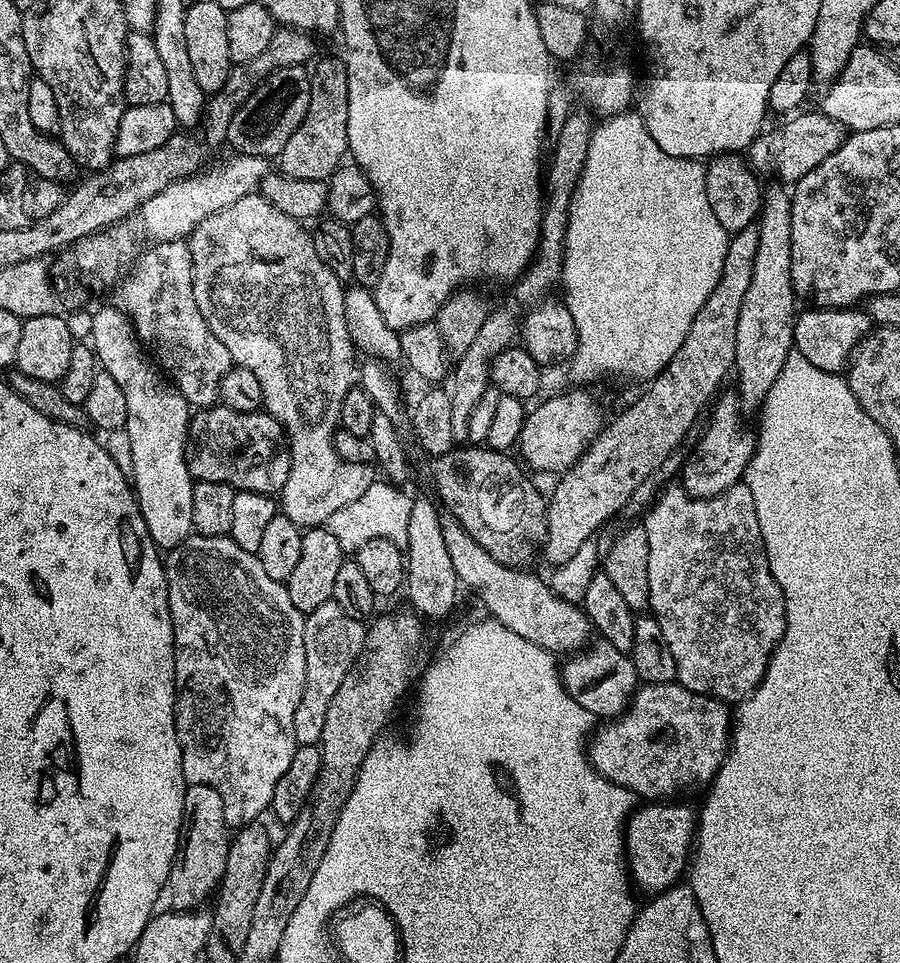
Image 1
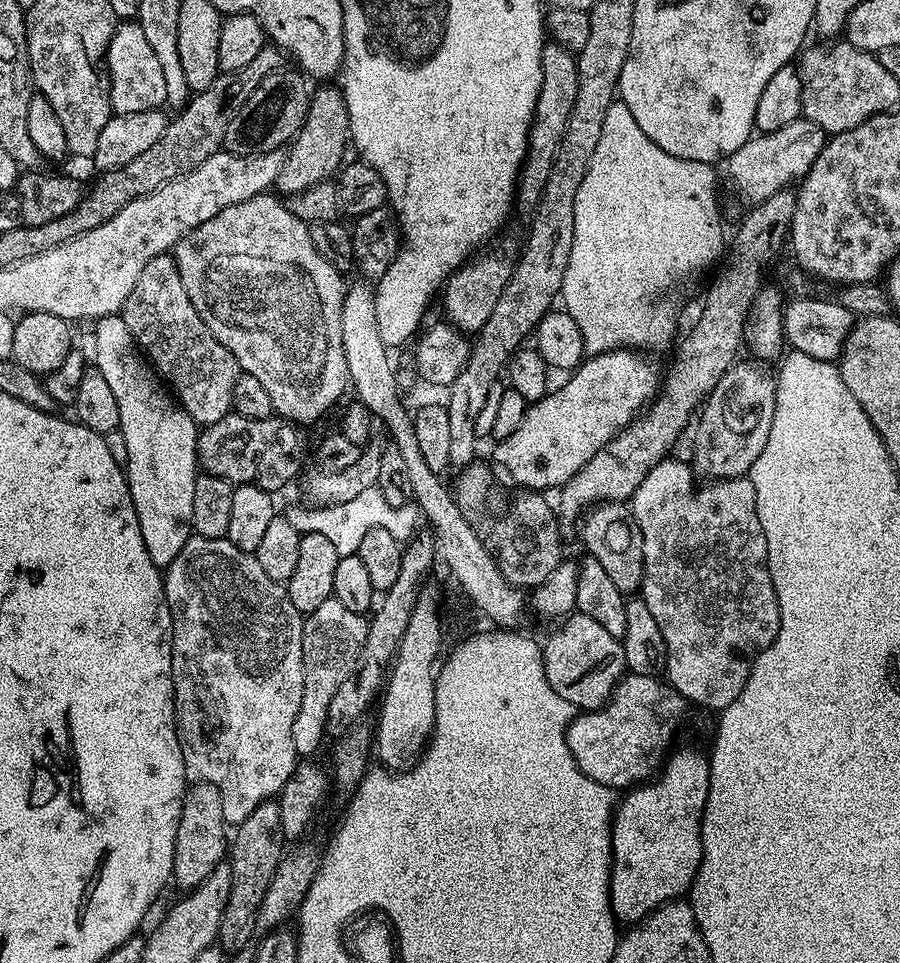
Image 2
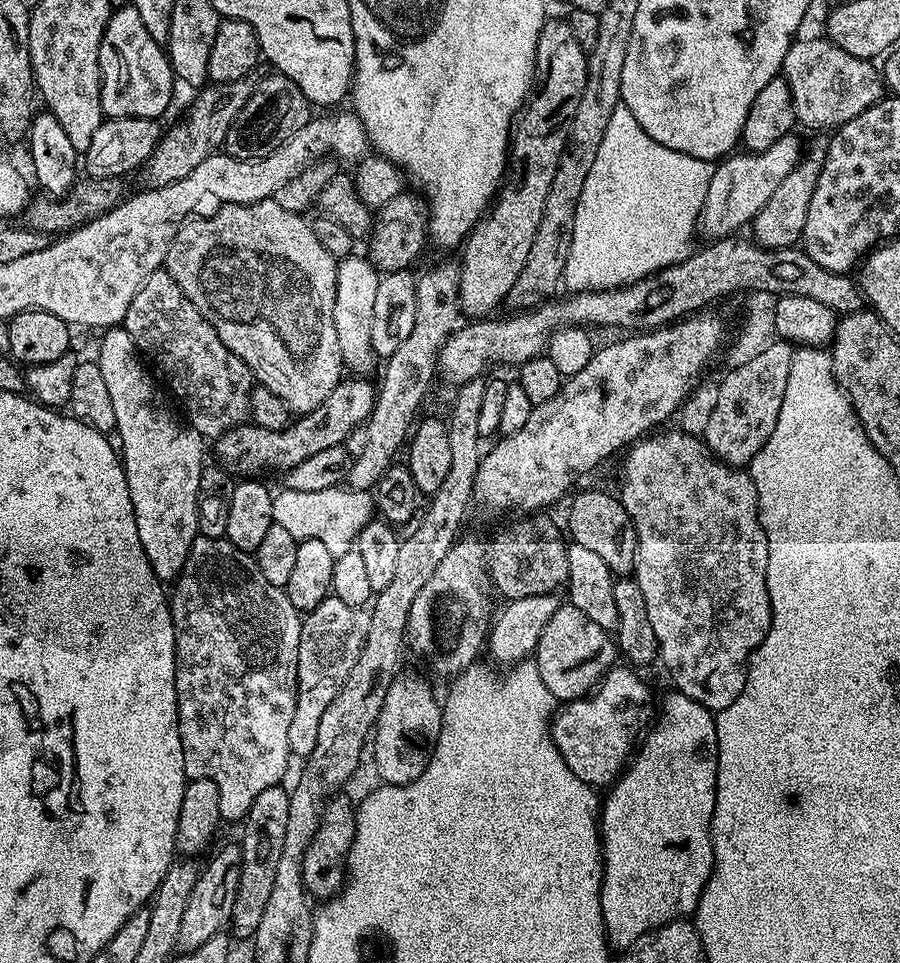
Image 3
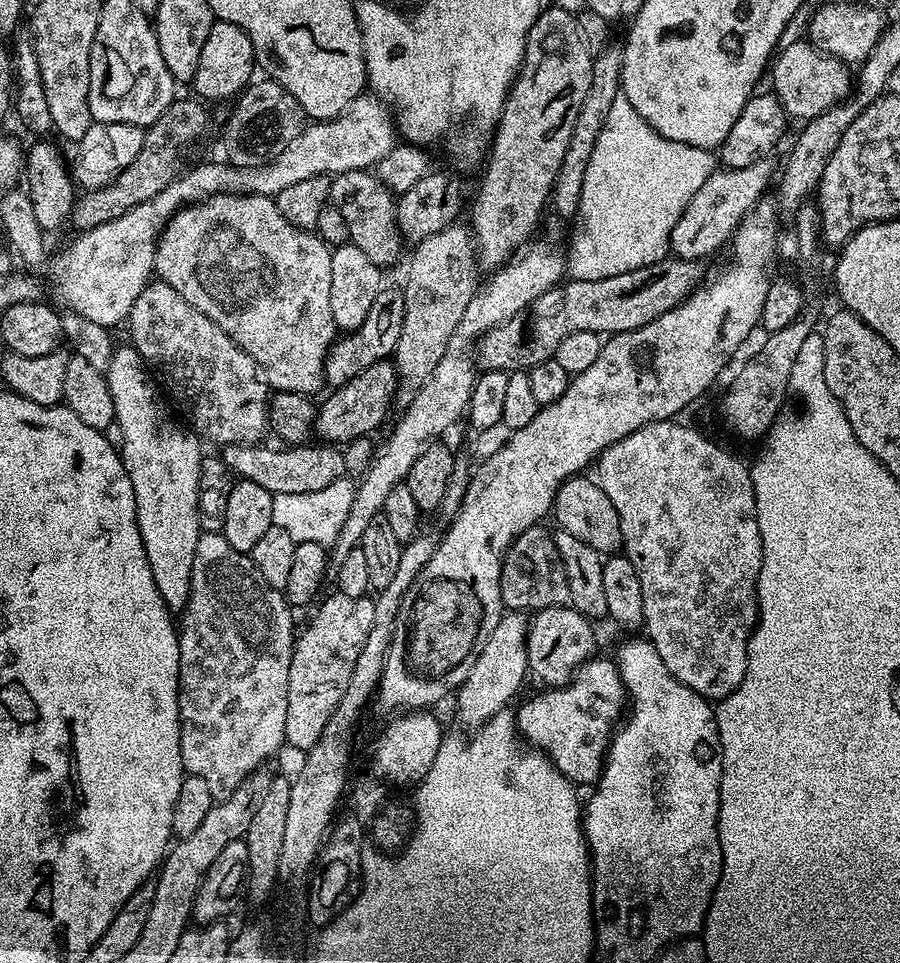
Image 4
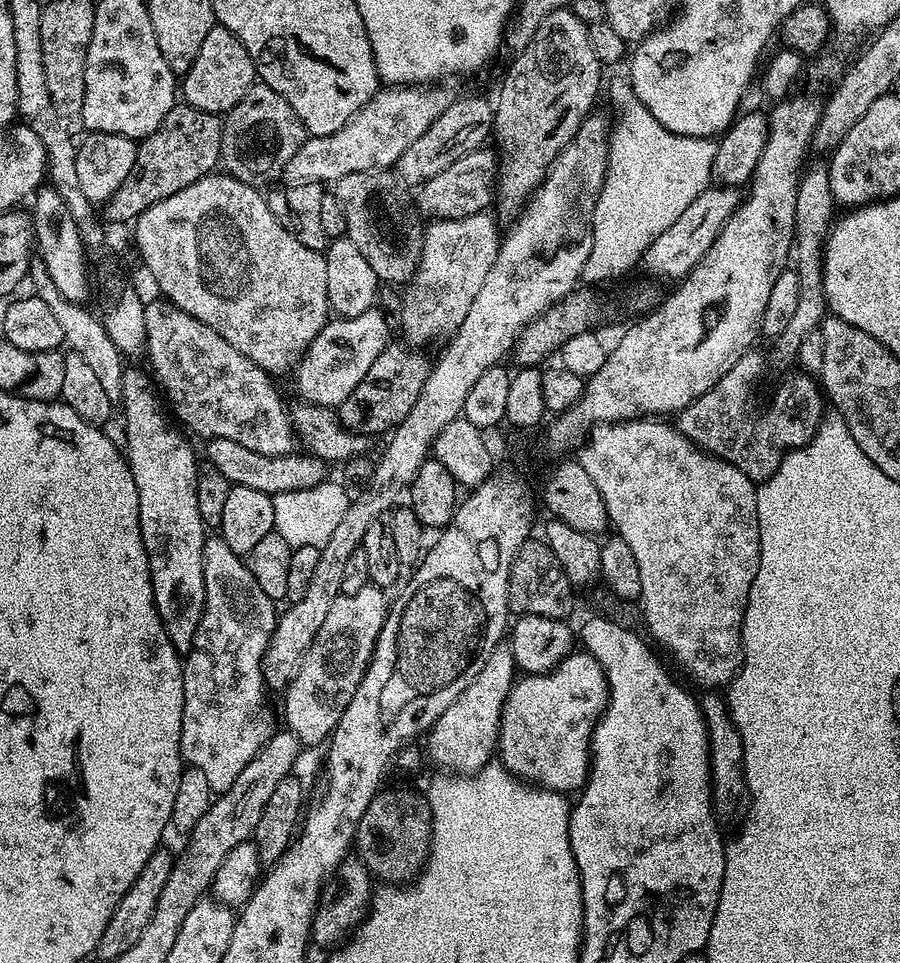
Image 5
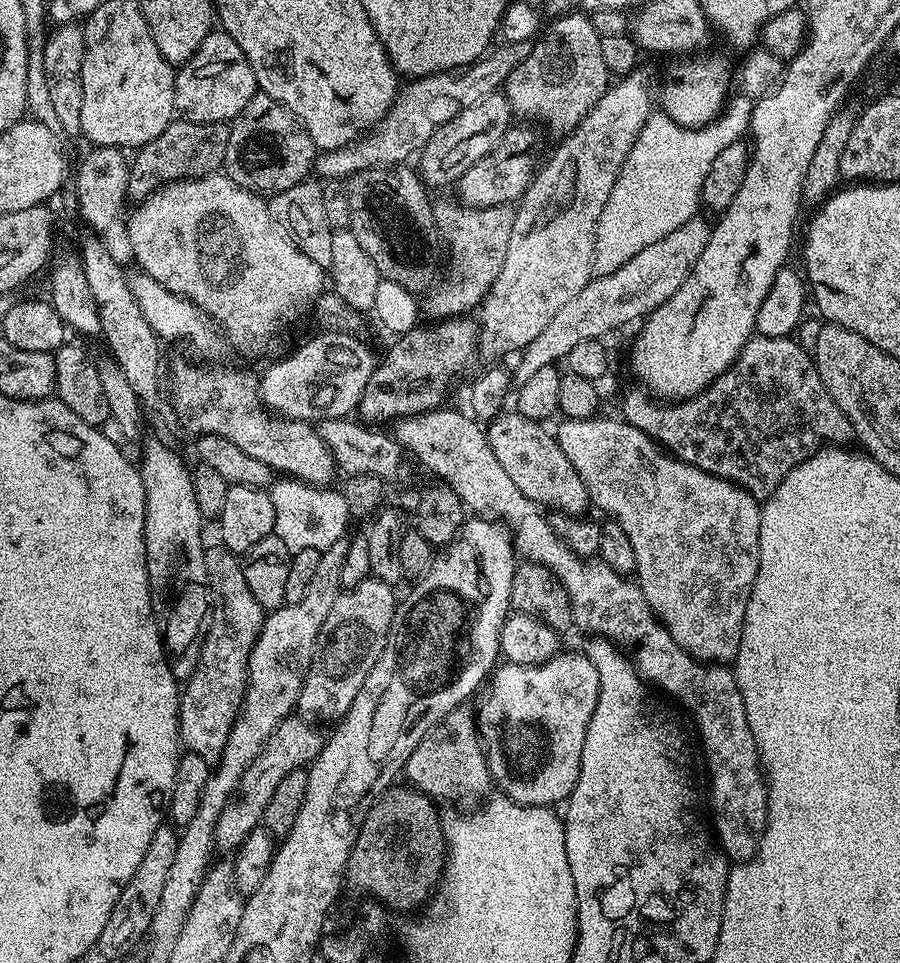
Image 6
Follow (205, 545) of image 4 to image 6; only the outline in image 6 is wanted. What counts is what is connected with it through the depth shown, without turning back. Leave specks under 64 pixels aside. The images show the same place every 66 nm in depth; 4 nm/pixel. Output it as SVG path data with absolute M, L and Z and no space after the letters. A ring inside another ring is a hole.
M214 544L214 547L212 547L212 545L207 547L205 549L205 564L208 570L209 591L211 592L213 602L205 634L198 646L198 649L200 648L200 657L196 660L196 669L193 670L192 677L188 680L188 685L183 685L182 688L182 695L180 697L180 742L187 751L200 755L206 761L216 762L221 754L223 754L223 746L227 740L227 735L230 734L232 723L236 720L236 713L241 702L244 701L244 686L248 683L248 655L251 654L252 646L257 640L258 634L261 632L261 626L264 623L266 614L264 609L258 606L258 602L254 602L254 594L250 594L250 586L246 586L246 578L245 575L242 574L237 557L229 552L227 548L218 544Z

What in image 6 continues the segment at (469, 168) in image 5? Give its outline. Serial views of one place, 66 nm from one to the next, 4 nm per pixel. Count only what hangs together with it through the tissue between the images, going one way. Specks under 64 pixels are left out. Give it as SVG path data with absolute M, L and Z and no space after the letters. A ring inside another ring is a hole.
M527 123L518 124L509 127L504 139L494 146L494 150L478 158L478 162L474 162L474 166L470 166L470 170L466 170L456 181L454 188L460 191L458 196L463 203L474 208L508 206L519 201L521 194L530 186L538 167L538 159L532 153L536 148L536 132L532 129L535 127Z

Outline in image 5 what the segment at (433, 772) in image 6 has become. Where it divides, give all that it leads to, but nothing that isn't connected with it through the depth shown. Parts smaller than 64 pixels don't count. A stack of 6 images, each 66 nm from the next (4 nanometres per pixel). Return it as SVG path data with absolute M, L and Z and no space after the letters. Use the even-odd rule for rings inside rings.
M498 646L486 658L482 670L474 674L470 686L446 706L444 713L432 724L427 733L428 754L426 756L452 774L471 774L479 772L493 757L498 744L500 715L512 685L518 679L518 669L507 646ZM492 754L492 756L491 756Z

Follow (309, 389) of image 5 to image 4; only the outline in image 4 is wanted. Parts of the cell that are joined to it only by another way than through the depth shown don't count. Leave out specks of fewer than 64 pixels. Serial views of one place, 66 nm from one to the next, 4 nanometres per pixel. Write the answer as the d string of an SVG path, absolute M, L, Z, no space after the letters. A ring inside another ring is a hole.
M385 287L378 294L378 298L374 298L374 306L370 306L370 314L366 314L366 322L362 322L362 326L357 328L355 332L341 335L339 339L333 343L332 348L328 351L328 358L324 361L324 378L329 385L339 386L346 383L350 378L354 378L362 370L366 370L366 366L374 366L379 360L387 360L395 353L400 337L404 335L404 294L403 291Z

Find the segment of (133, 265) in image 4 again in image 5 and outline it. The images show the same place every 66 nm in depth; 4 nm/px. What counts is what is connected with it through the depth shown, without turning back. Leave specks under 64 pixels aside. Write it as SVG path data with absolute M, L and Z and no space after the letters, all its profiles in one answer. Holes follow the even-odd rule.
M401 85L378 90L370 102L348 120L342 130L330 135L307 137L284 167L283 179L291 184L332 184L347 174L389 169L395 165L407 146L428 132L434 121L448 109L453 99L453 95L449 94L444 86Z

